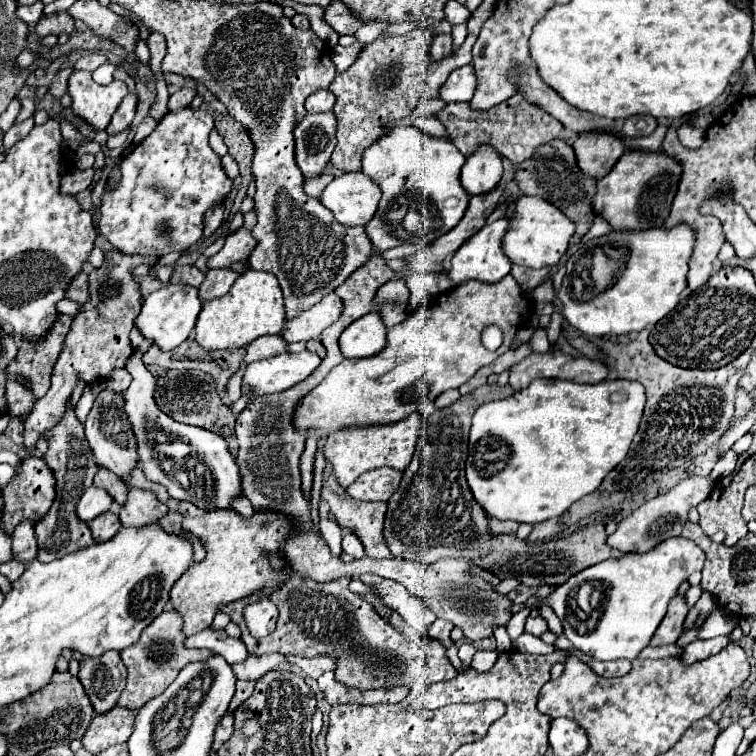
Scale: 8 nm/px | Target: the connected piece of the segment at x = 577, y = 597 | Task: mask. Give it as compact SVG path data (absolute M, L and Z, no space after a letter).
M672 537L648 553L624 553L618 559L606 559L588 567L572 575L542 601L560 617L564 635L574 647L598 661L632 661L650 644L654 631L666 615L670 599L678 595L678 587L688 581L694 571L700 571L702 563L704 553L694 541Z

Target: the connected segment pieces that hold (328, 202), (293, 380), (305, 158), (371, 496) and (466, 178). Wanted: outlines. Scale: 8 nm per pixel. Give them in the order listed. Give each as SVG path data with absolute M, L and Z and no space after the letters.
M362 171L344 173L326 185L320 201L342 225L366 225L380 203L380 187Z
M308 349L300 353L282 353L258 363L250 363L244 371L244 387L254 389L258 395L286 391L288 387L304 381L318 365L320 357Z
M316 113L306 115L294 129L296 137L296 163L304 177L314 179L324 173L336 147L336 115Z
M382 467L362 473L356 483L352 483L346 491L350 497L360 501L388 501L390 495L398 489L402 479L402 471Z
M490 143L478 145L478 149L466 157L460 181L468 195L482 195L494 189L502 179L502 159L504 157Z

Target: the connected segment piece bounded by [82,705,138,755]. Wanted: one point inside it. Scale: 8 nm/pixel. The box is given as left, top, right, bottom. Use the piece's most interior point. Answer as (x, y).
(114, 727)

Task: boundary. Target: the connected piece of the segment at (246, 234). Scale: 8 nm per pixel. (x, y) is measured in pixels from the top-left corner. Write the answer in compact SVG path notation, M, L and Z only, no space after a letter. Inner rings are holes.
M240 227L234 233L228 233L224 247L214 257L208 259L208 267L210 269L228 267L228 265L232 265L236 261L246 261L250 257L250 253L252 253L254 245L256 245L256 239L254 239L252 231Z

